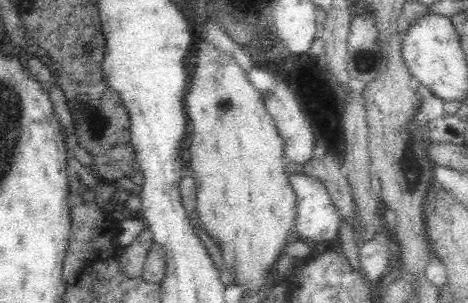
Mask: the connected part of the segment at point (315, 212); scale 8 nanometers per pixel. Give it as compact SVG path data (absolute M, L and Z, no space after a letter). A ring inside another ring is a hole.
M289 173L288 182L296 195L297 217L294 221L293 236L310 243L335 240L340 230L340 217L337 208L331 202L326 187L316 178L304 173Z

